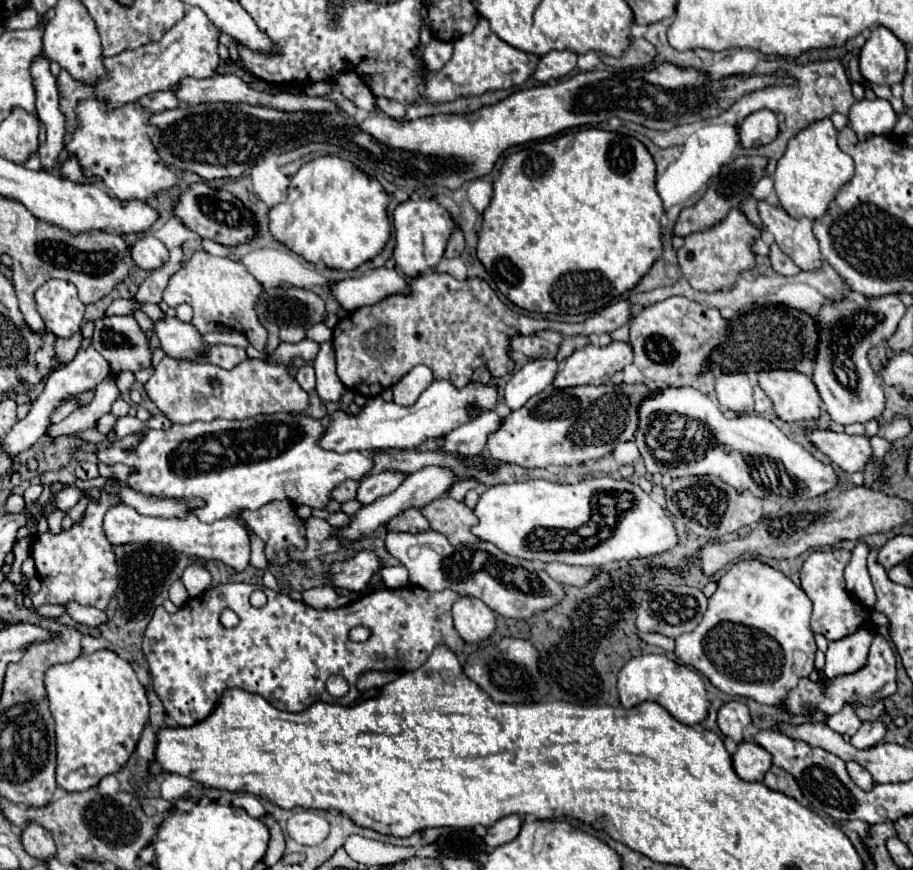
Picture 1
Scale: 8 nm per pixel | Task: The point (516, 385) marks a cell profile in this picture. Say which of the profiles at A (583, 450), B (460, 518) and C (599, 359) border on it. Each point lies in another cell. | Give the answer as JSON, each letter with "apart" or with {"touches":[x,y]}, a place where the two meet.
{"A":{"touches":[531,397]},"B":"apart","C":{"touches":[554,374]}}

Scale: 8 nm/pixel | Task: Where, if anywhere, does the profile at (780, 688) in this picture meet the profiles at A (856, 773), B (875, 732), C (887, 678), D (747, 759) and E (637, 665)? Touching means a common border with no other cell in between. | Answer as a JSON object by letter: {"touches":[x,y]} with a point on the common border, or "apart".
{"A":"apart","B":"apart","C":{"touches":[793,688]},"D":"apart","E":{"touches":[692,668]}}

